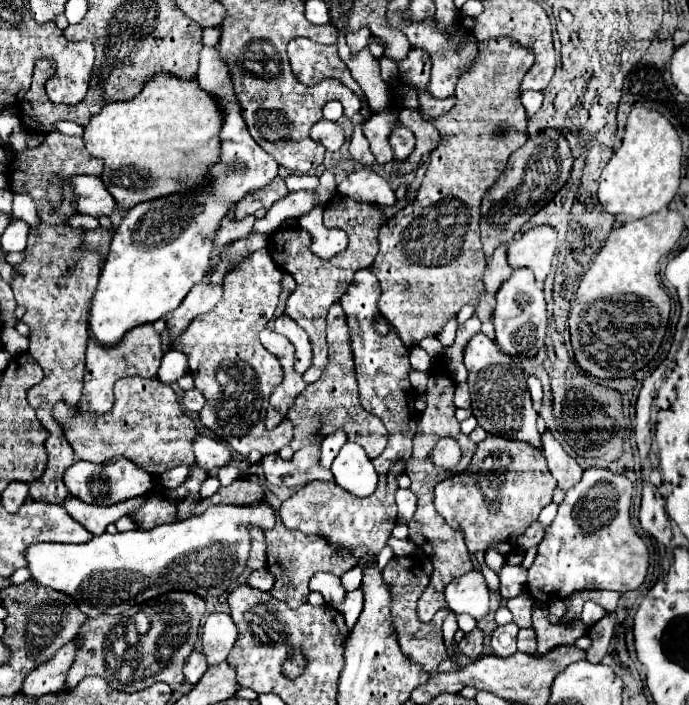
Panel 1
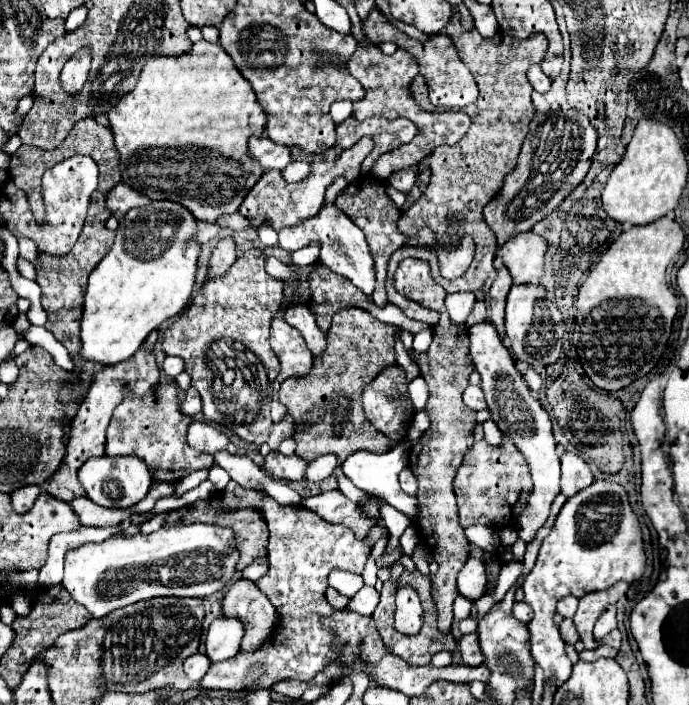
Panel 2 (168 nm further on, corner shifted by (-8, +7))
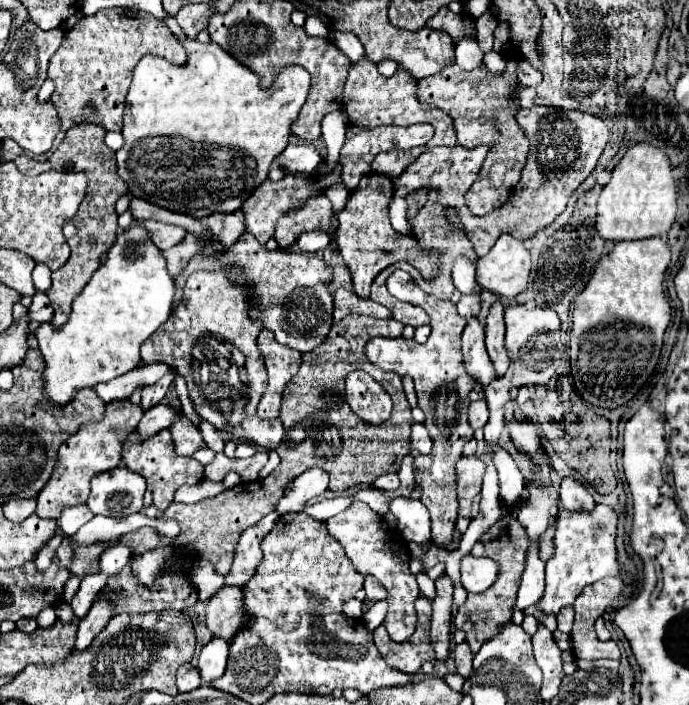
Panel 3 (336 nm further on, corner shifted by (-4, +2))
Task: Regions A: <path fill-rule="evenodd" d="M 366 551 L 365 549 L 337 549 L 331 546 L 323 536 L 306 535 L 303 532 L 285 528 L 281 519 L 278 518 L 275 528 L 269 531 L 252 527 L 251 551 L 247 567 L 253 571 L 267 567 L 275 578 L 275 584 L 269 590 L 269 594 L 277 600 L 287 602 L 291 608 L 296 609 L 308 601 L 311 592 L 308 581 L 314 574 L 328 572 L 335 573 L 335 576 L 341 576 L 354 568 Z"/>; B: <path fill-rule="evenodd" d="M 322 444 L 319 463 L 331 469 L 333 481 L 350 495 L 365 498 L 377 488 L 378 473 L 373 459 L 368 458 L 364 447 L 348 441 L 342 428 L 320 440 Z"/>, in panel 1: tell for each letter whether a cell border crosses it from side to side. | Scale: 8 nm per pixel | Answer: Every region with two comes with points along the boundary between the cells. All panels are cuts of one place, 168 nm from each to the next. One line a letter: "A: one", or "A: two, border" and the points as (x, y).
A: two, border (265, 531), (264, 540), (266, 544), (265, 556), (267, 566)
B: two, border (347, 441), (334, 456), (330, 465), (331, 468)

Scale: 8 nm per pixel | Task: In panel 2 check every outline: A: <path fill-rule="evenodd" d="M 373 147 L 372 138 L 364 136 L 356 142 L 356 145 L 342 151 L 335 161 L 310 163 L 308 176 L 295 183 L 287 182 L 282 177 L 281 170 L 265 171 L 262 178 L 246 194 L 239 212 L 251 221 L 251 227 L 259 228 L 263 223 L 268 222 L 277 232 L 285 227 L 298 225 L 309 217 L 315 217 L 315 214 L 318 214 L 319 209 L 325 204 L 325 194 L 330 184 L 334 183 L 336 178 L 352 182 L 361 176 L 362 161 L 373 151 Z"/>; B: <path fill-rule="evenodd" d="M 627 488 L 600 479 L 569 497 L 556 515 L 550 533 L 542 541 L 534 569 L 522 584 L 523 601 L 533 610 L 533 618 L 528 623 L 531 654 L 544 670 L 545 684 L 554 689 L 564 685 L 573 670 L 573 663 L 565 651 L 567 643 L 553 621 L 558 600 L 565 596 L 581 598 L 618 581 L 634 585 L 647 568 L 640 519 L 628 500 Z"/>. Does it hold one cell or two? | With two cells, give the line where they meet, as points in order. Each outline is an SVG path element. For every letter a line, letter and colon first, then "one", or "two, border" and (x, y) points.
A: one
B: one

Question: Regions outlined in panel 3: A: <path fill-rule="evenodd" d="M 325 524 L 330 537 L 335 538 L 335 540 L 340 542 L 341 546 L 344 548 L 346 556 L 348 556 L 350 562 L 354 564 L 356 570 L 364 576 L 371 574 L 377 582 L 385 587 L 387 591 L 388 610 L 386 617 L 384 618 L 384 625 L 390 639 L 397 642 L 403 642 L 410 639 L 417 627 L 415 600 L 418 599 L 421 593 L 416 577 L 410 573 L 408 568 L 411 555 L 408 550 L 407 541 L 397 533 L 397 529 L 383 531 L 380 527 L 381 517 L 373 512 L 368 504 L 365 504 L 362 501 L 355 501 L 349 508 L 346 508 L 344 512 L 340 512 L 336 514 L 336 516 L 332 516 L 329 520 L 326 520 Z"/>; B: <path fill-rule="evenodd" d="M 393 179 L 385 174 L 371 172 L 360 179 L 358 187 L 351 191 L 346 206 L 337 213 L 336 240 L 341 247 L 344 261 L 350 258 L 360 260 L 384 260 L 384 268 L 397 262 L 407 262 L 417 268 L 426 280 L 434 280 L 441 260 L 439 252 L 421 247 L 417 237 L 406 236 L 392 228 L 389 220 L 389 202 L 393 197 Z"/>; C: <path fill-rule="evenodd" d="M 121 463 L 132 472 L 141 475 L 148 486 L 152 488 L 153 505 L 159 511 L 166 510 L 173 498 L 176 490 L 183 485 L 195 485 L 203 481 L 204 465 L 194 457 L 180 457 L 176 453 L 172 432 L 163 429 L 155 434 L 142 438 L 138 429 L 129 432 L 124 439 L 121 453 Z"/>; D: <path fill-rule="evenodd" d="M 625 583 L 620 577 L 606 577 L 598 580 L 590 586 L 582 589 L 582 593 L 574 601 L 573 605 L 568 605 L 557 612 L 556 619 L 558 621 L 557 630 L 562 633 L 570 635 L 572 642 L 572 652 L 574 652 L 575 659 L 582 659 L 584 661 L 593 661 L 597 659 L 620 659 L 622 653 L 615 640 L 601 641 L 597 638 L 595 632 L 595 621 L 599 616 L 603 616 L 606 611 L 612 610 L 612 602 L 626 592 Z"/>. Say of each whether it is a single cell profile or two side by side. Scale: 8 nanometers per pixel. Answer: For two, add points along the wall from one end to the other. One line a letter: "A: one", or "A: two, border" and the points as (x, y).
A: one
B: one
C: one
D: two, border (573, 605), (574, 619), (569, 634)

